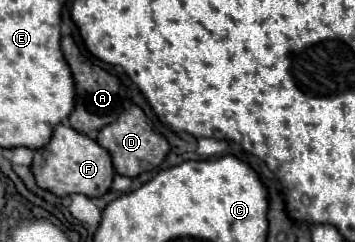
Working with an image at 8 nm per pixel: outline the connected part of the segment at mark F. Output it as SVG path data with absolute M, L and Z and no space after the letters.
M57 125L51 141L35 151L31 173L37 181L37 185L45 191L51 191L53 195L65 197L73 193L81 193L87 197L101 197L109 191L109 185L113 181L113 165L109 153L97 145L97 141L89 139L83 133L77 133L69 125Z

